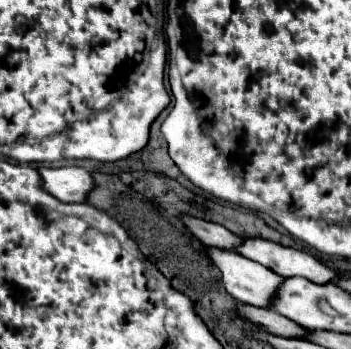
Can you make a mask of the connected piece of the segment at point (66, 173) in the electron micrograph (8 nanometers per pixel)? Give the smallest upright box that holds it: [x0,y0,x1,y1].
[40,167,92,203]

